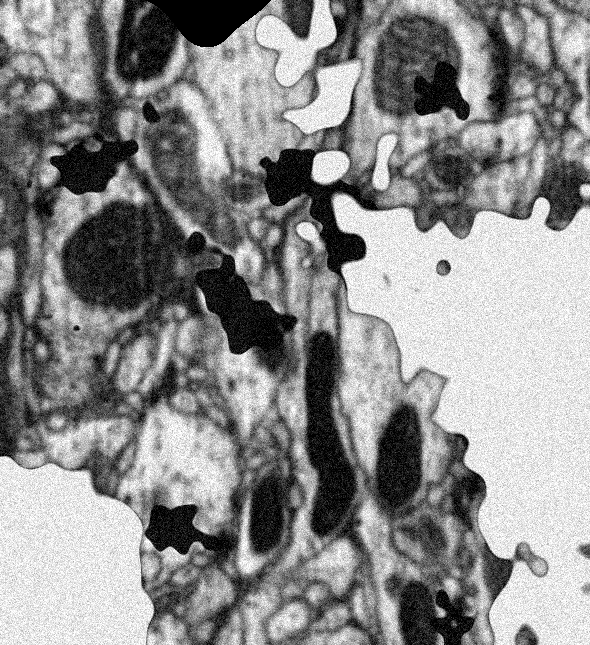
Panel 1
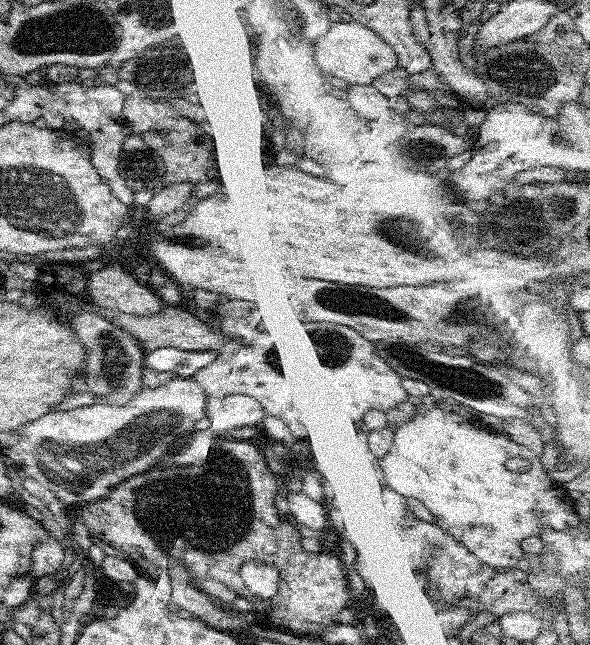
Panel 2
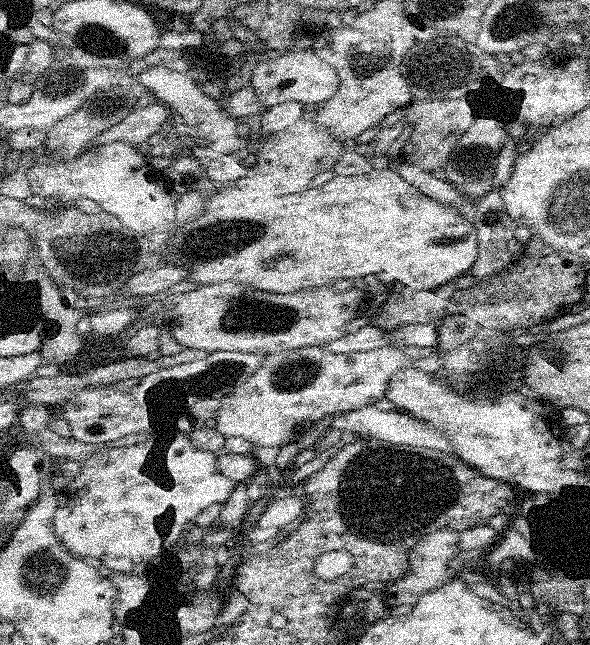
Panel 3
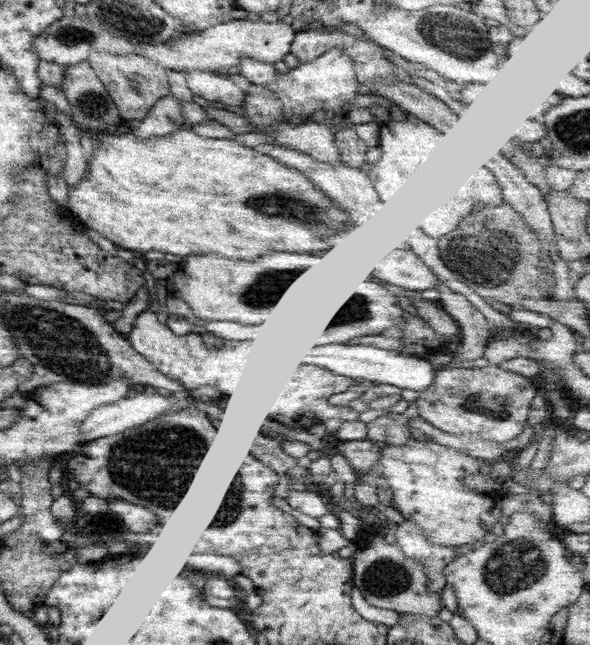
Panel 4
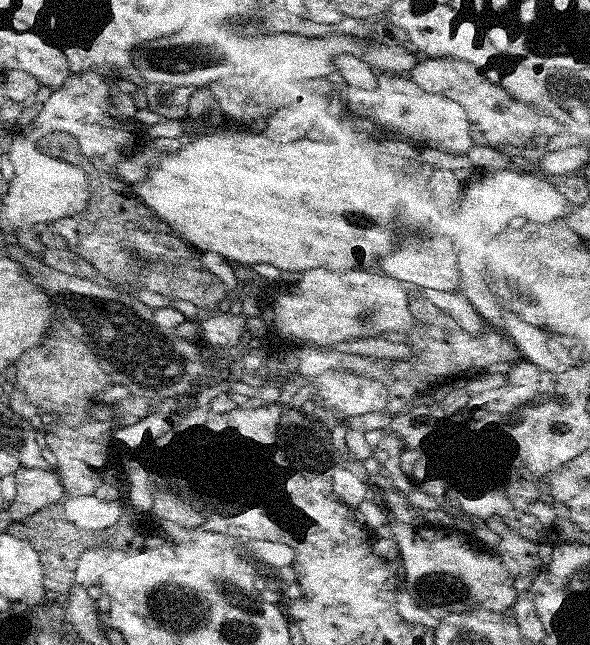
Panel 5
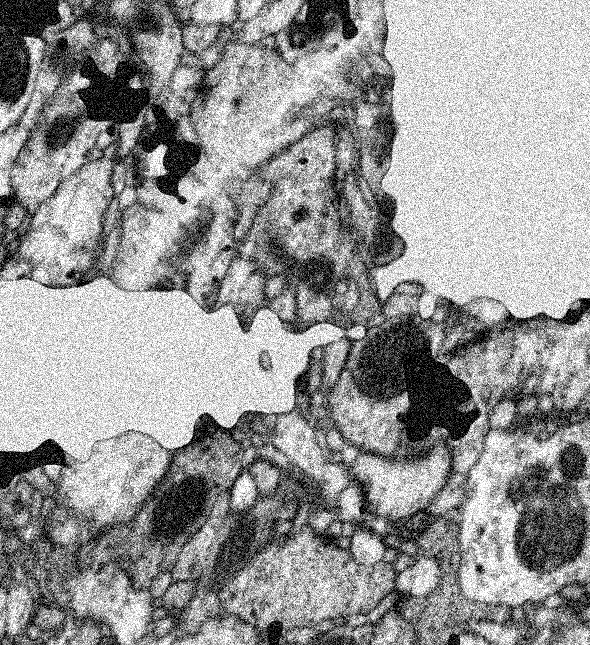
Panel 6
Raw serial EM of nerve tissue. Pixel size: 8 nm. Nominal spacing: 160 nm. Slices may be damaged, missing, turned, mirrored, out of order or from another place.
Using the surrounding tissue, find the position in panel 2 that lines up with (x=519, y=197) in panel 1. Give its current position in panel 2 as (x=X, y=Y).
(x=171, y=112)

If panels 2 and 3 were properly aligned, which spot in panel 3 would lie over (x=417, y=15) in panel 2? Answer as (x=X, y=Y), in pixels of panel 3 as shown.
(x=225, y=35)

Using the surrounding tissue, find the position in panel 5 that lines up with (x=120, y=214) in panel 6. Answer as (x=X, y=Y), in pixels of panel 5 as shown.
(x=421, y=166)

